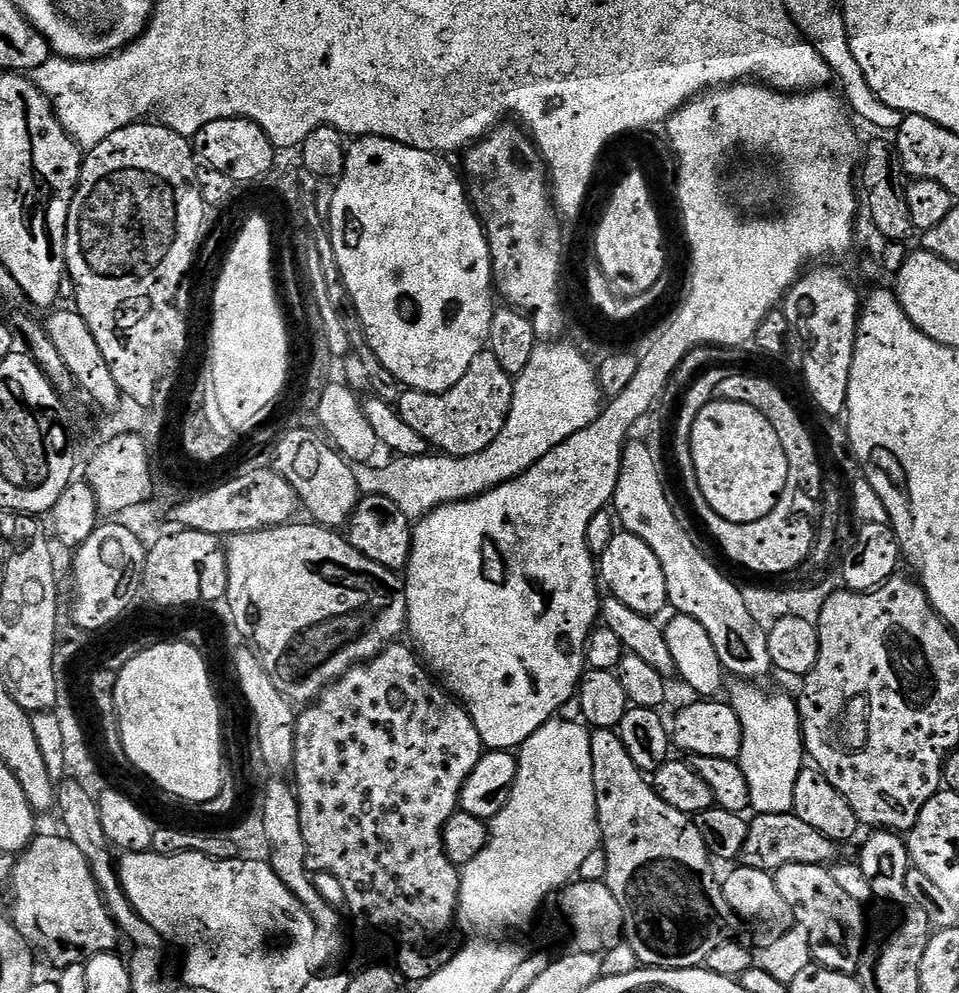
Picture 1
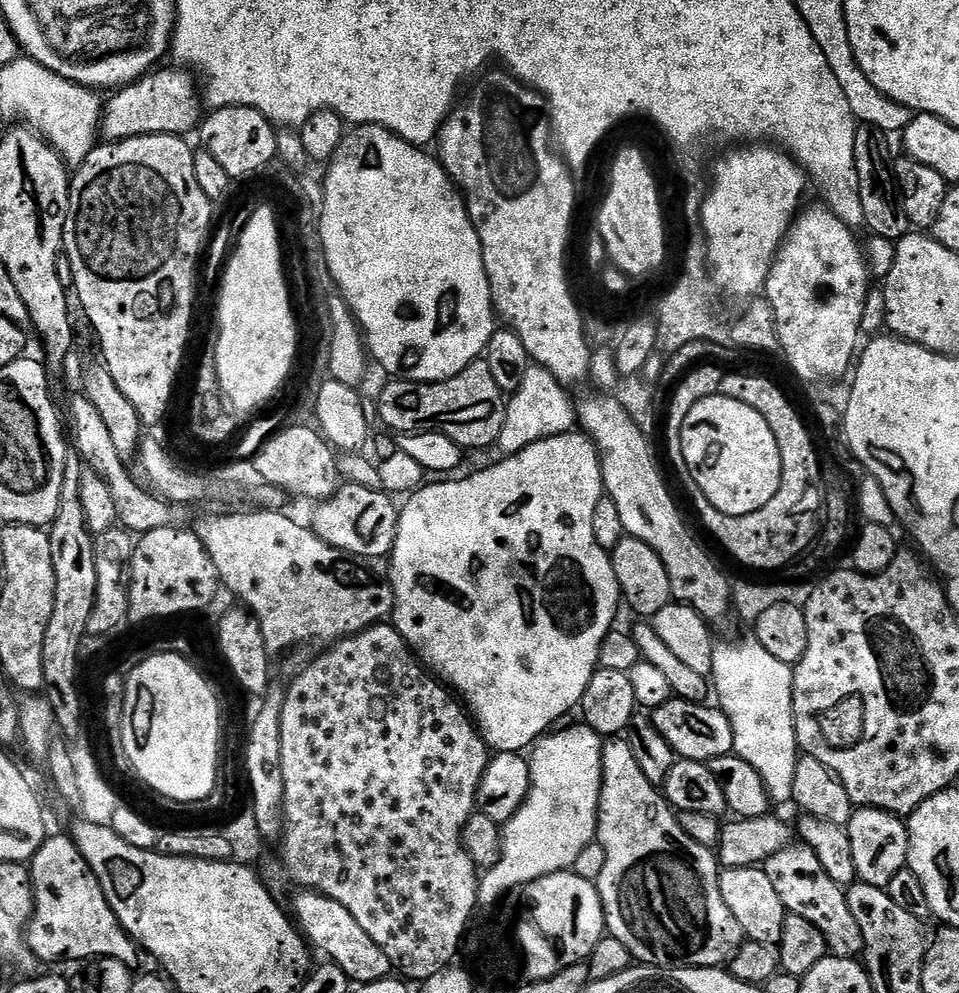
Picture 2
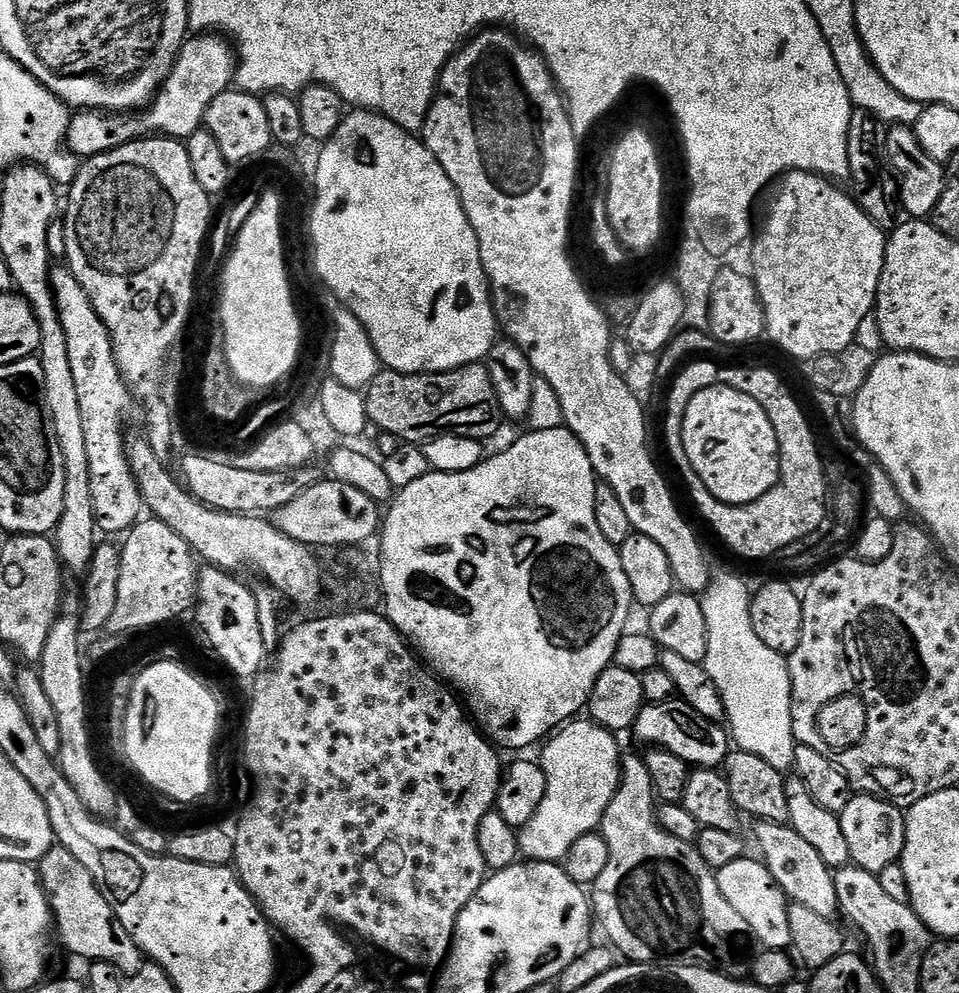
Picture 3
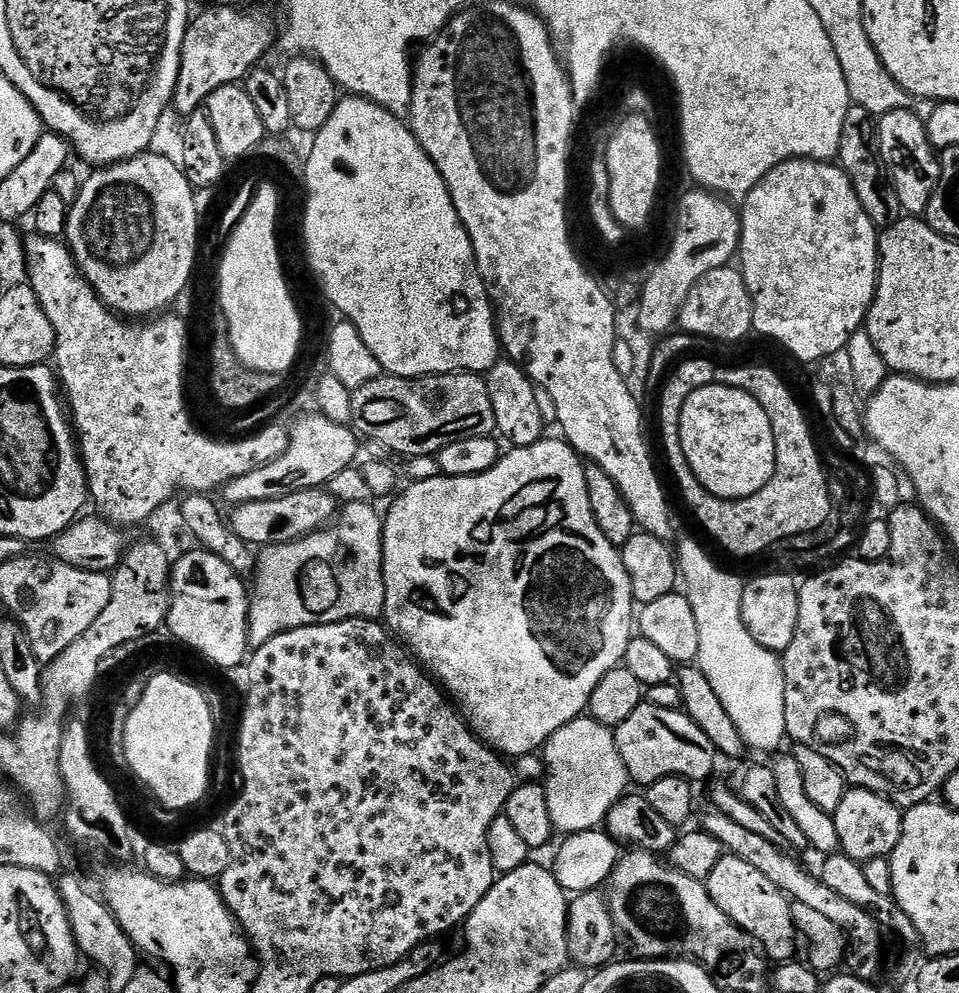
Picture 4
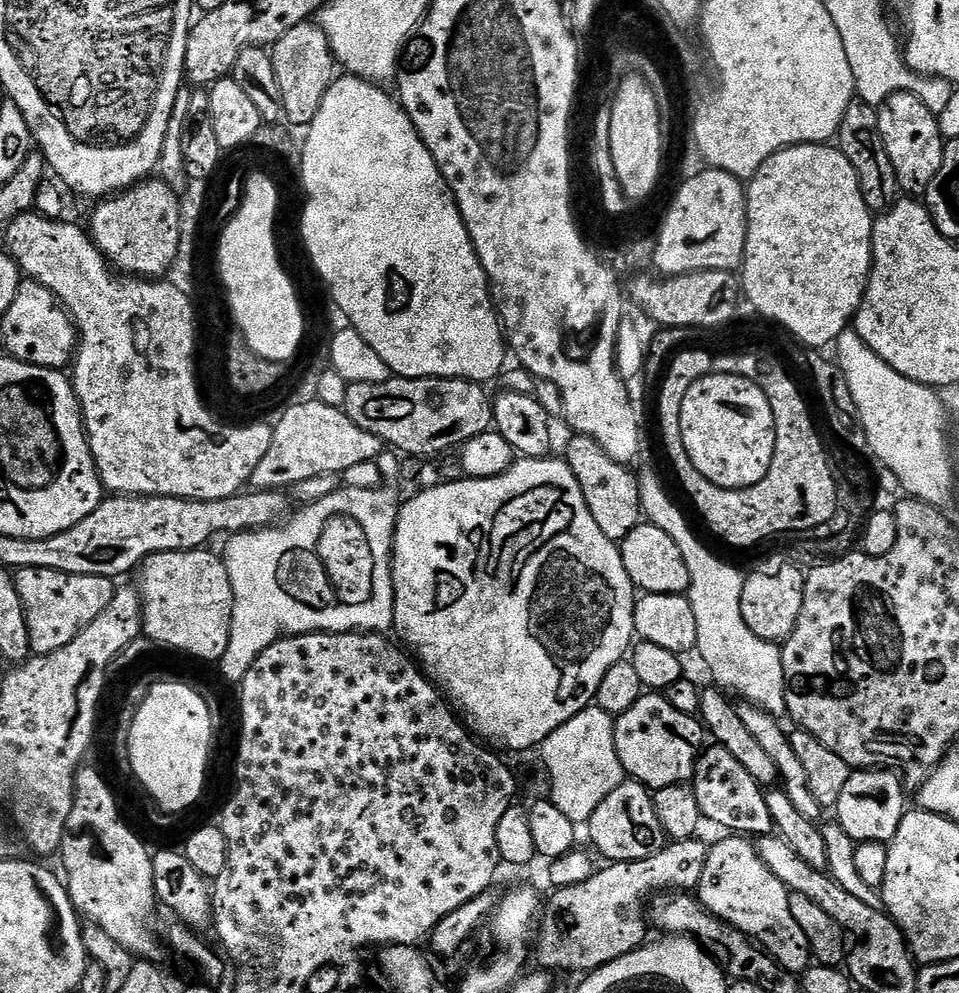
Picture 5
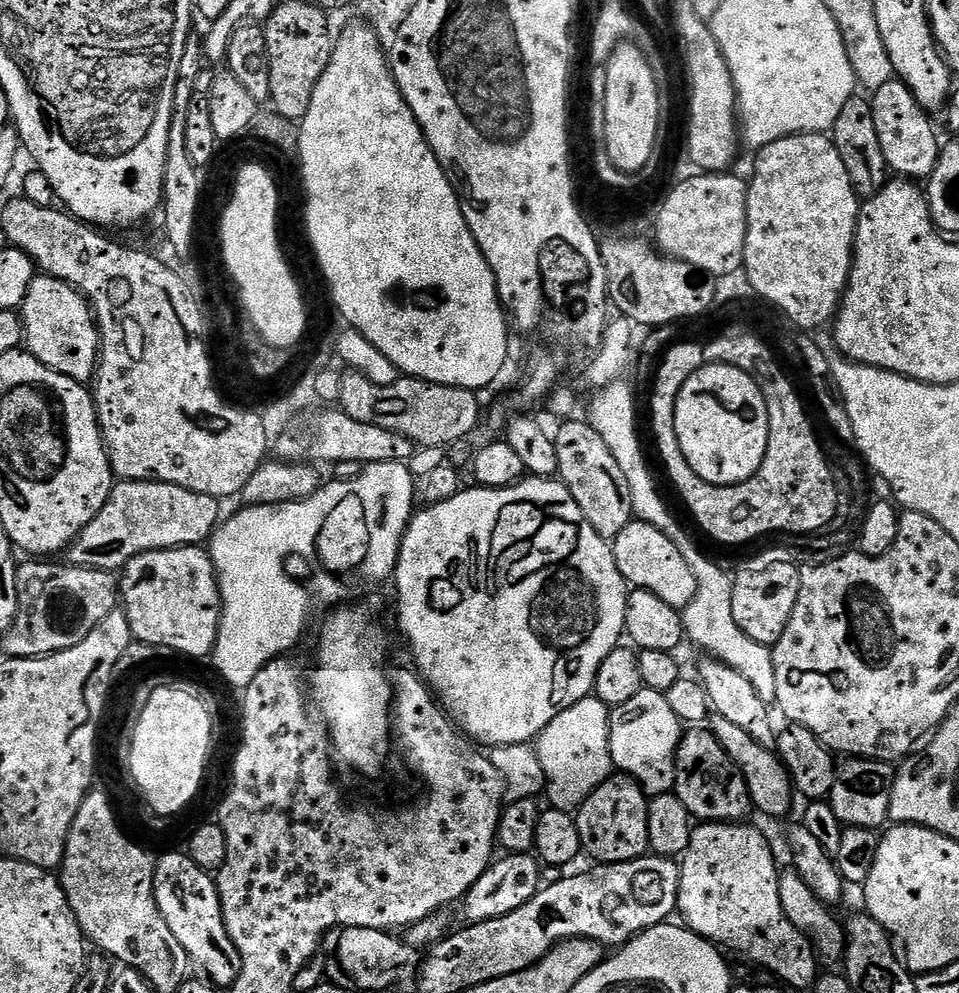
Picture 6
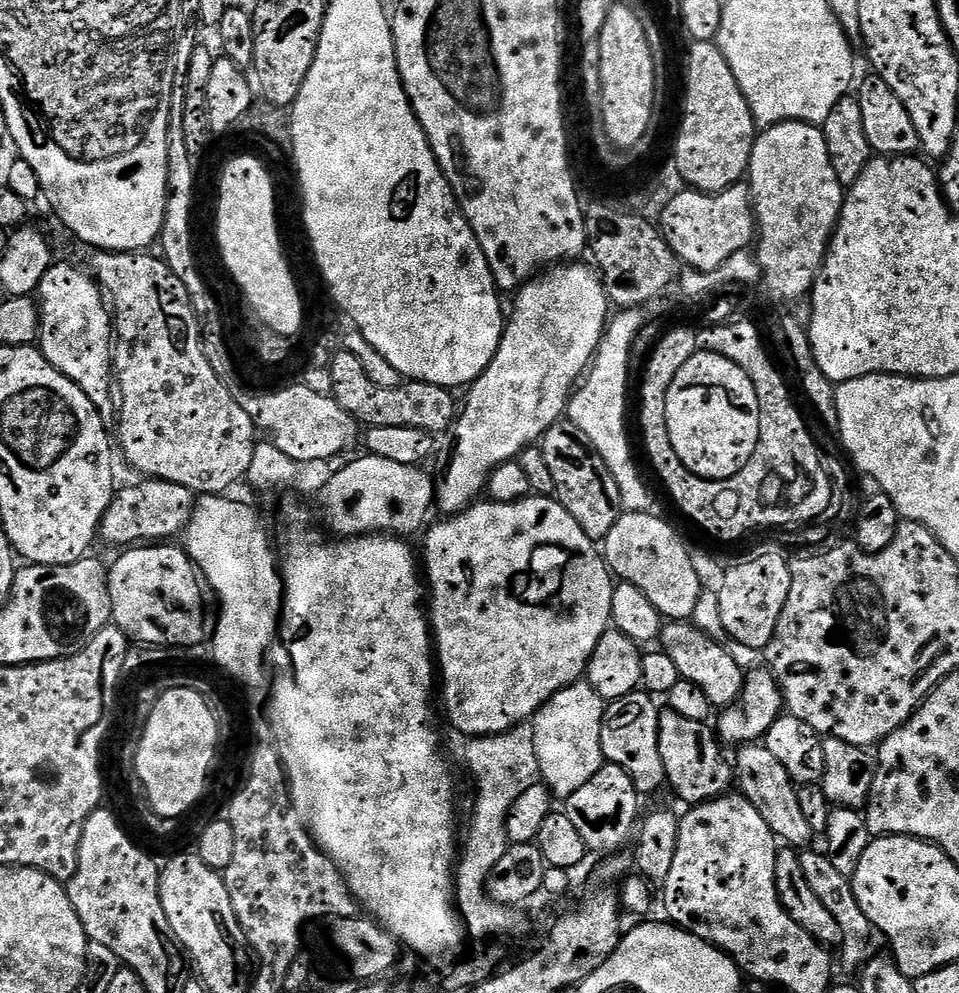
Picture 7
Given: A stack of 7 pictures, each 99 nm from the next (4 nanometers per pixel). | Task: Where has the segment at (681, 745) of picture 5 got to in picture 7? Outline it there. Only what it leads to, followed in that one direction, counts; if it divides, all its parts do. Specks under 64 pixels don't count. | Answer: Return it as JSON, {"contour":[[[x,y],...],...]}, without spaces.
{"contour":[[[637,690],[623,696],[621,700],[611,701],[605,707],[602,722],[602,750],[605,761],[622,766],[622,770],[630,774],[636,791],[644,798],[648,798],[651,792],[658,791],[660,787],[664,788],[666,784],[662,753],[659,749],[662,708],[655,703],[659,704],[649,693]]]}

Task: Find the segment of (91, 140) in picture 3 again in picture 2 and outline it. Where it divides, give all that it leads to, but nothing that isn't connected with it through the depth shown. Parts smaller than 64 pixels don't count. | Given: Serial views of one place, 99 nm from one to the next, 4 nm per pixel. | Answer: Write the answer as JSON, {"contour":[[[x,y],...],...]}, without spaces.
{"contour":[[[180,66],[164,67],[157,67],[107,97],[100,122],[100,136],[105,141],[129,140],[150,134],[187,137],[188,132],[197,131],[202,120],[202,92],[197,77]]]}

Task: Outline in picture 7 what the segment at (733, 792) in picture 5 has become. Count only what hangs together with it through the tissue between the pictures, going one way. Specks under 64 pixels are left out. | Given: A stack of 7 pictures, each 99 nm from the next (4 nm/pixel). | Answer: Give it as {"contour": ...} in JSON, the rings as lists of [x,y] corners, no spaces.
{"contour":[[[666,710],[659,720],[659,749],[662,753],[665,781],[686,802],[695,806],[725,795],[734,782],[734,768],[724,756],[725,749],[711,725]]]}

